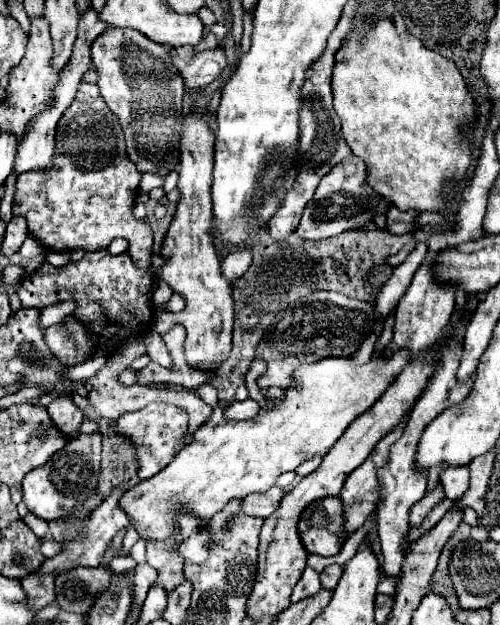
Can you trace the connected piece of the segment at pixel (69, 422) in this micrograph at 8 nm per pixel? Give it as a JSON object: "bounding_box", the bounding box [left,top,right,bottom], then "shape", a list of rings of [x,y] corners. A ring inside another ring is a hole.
{"bounding_box":[47,396,83,440],"shape":[[[69,396],[55,398],[53,402],[49,402],[47,412],[51,416],[51,422],[57,426],[57,430],[63,436],[67,436],[67,440],[73,440],[79,436],[79,426],[83,422],[83,414],[75,406],[73,398],[69,398]]]}

